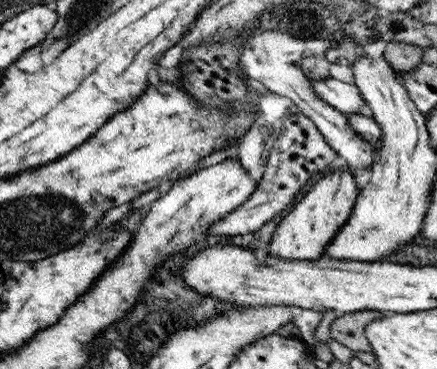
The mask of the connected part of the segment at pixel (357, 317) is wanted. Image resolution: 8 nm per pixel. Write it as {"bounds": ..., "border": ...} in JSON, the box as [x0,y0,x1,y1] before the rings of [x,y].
{"bounds":[330,311,387,352],"border":[[[376,311],[352,312],[349,314],[340,314],[330,326],[331,337],[338,343],[345,345],[348,349],[355,352],[367,351],[372,352],[370,342],[365,336],[365,327],[380,317],[386,316],[387,313]]]}

